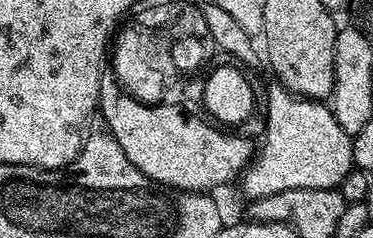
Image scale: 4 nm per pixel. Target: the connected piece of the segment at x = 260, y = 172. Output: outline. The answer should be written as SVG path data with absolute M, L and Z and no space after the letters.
M278 82L272 85L267 92L267 133L263 136L263 145L260 148L258 145L257 155L241 177L246 199L253 201L269 194L281 194L281 190L286 188L338 188L353 167L351 137L341 130L341 126L337 126L337 118L326 103L297 96Z

